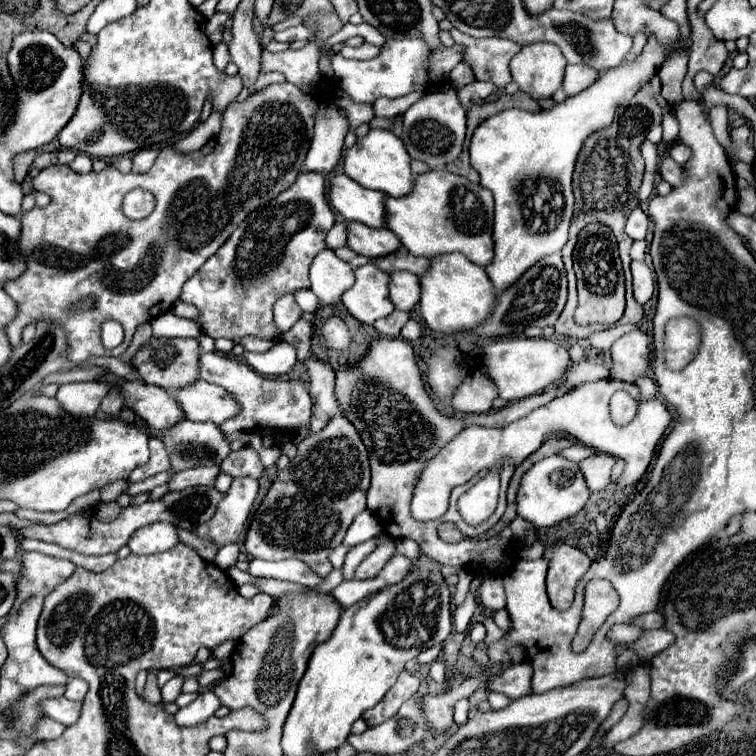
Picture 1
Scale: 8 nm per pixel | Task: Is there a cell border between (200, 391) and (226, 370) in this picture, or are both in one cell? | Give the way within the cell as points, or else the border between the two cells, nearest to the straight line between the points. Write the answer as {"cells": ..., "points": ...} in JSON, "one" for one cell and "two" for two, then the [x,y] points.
{"cells":"two","points":[[200,379],[232,392],[232,395],[235,395],[237,402],[240,404],[240,414],[227,420],[219,427]]}

